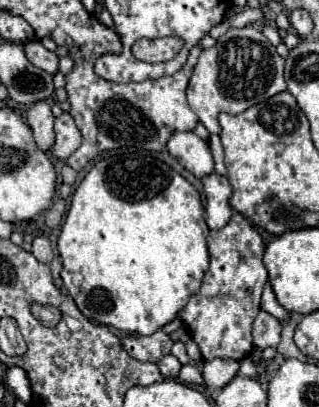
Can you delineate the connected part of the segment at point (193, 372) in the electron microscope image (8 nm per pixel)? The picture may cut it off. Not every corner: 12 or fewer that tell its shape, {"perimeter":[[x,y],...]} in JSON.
{"perimeter":[[191,364],[181,366],[179,380],[185,384],[203,384],[201,372]]}

